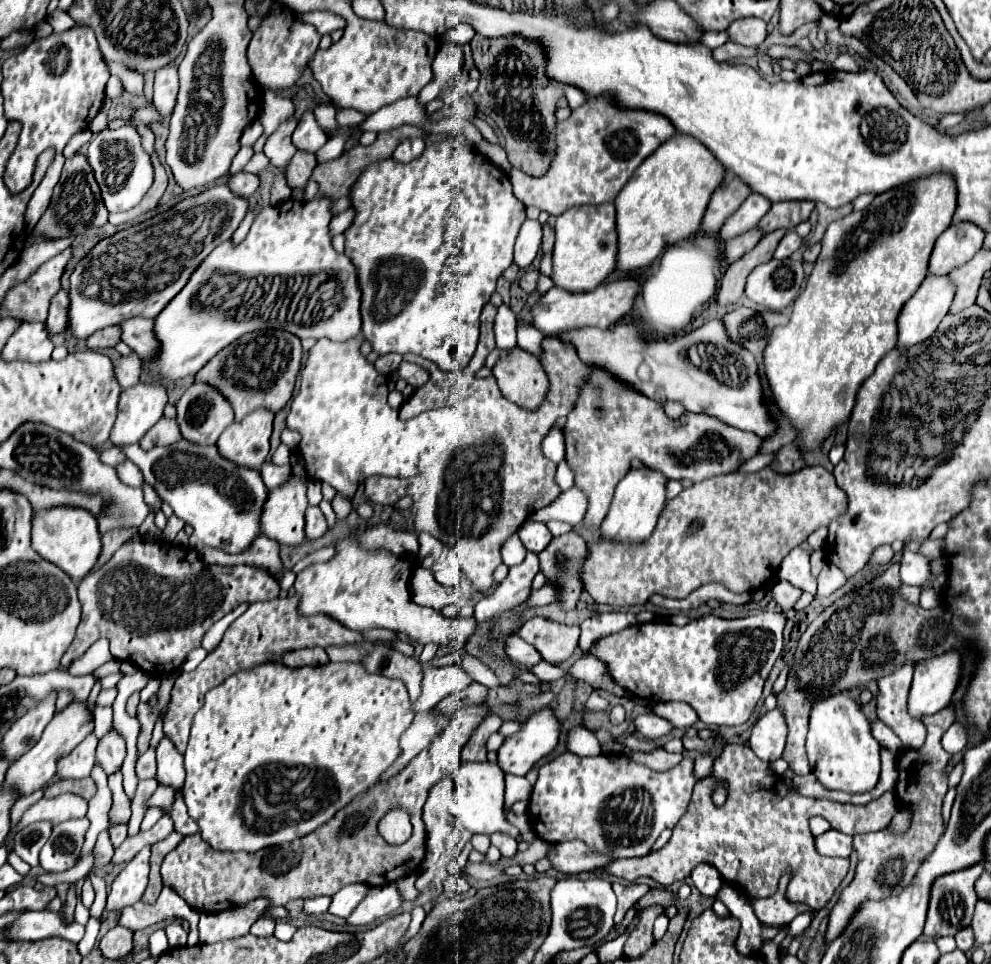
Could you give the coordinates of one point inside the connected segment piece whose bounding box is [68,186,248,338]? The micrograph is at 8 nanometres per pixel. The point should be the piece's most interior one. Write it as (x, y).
(118, 280)

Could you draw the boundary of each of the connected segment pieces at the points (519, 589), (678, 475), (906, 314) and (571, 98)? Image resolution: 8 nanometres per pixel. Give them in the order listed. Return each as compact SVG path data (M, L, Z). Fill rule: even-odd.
M526 554L522 564L510 568L506 580L500 582L498 590L492 596L482 598L474 606L474 618L476 620L492 620L504 612L508 612L510 608L516 608L518 604L522 604L530 596L532 580L538 574L538 570L540 570L538 556Z
M590 370L590 378L584 384L584 390L576 406L568 414L564 438L566 462L576 476L576 484L588 494L590 500L588 514L584 516L586 528L600 528L602 520L608 514L608 502L614 496L616 482L620 482L630 470L632 458L638 458L644 466L652 470L660 470L670 480L686 478L692 482L702 482L706 478L738 470L738 466L756 456L762 446L762 440L756 434L746 434L732 426L724 426L724 422L716 422L716 418L708 418L706 414L684 414L682 420L670 420L658 402L644 398L642 394L636 394L636 390L628 390L628 386L620 386L620 382L608 378L608 374L604 374L602 370Z
M928 274L916 294L904 304L898 318L898 346L914 346L936 330L948 314L956 284L944 274Z
M566 86L566 88L564 88L564 96L566 96L566 100L568 100L570 110L582 106L582 104L588 100L582 90L576 90L576 88L572 88L572 86Z

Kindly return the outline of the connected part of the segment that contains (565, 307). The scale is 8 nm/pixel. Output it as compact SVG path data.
M632 278L600 284L598 288L590 292L568 292L564 288L554 286L546 296L540 298L540 302L532 308L534 316L534 326L544 334L544 336L556 336L564 330L572 328L584 328L584 326L596 326L596 328L610 328L614 322L618 322L622 316L626 316L632 306L634 298L640 290L640 284Z

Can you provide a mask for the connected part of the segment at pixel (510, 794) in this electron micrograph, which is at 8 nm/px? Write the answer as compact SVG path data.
M512 774L506 776L504 802L508 804L508 808L518 800L528 800L530 792L532 792L532 784L526 778L512 778Z

